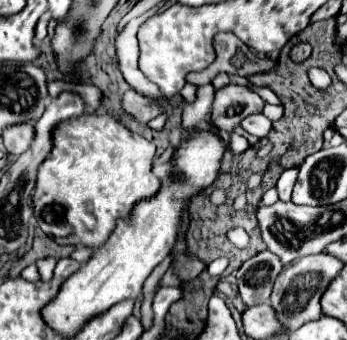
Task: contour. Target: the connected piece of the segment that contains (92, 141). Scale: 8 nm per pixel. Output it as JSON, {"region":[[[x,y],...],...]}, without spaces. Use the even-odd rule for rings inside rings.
{"region":[[[80,115],[54,129],[54,147],[38,169],[34,215],[40,229],[60,245],[98,249],[118,219],[128,219],[134,207],[160,191],[160,179],[150,171],[156,147],[122,127],[108,115]]]}

